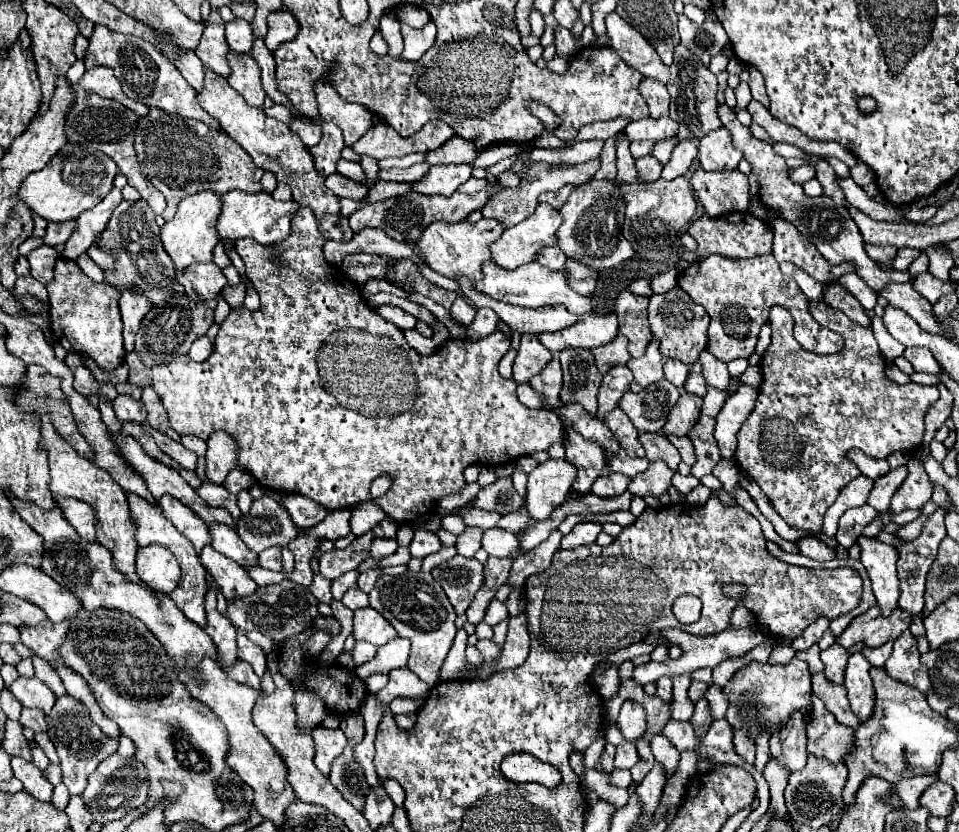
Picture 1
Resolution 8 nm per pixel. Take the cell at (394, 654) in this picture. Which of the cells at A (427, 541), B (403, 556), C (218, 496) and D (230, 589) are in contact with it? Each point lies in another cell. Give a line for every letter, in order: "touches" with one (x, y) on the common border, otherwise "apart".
A: apart
B: apart
C: apart
D: apart

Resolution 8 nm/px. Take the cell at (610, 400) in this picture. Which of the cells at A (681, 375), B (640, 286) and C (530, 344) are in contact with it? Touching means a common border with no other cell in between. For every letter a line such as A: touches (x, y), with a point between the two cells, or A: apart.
A: apart
B: apart
C: apart

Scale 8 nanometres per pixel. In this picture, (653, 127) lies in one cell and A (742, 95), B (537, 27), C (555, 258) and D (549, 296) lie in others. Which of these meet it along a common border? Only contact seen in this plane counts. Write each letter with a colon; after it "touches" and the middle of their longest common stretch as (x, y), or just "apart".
A: apart
B: apart
C: apart
D: apart

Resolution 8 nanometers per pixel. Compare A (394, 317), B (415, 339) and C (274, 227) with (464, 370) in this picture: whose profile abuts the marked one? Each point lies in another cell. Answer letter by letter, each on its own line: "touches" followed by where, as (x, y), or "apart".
A: touches (388, 320)
B: touches (414, 348)
C: touches (272, 243)

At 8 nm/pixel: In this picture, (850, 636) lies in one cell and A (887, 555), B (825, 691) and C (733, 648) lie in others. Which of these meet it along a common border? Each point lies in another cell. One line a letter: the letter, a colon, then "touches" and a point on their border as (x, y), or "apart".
A: touches (882, 612)
B: apart
C: apart

